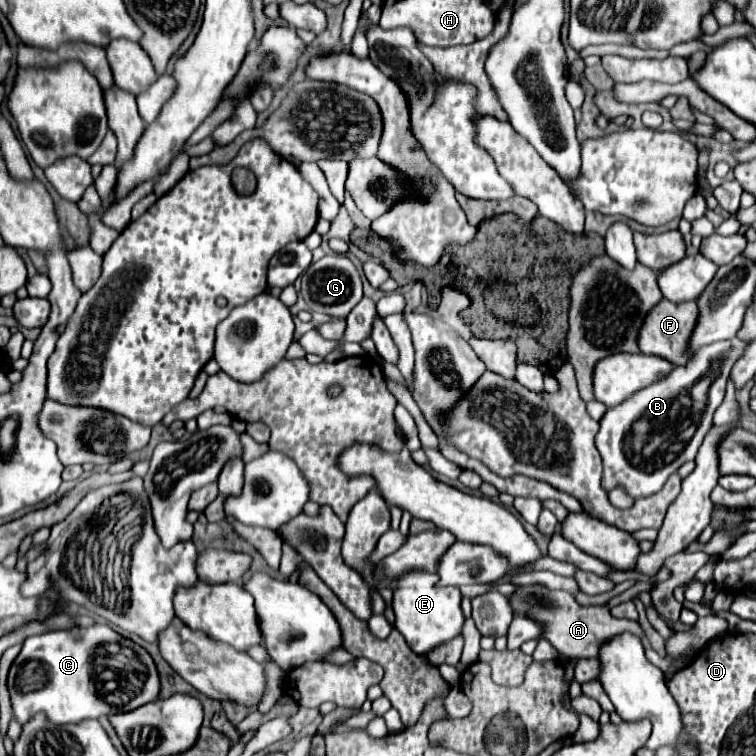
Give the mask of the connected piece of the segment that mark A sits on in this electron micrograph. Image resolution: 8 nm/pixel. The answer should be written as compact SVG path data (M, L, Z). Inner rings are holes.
M542 584L532 586L516 586L516 590L508 596L514 614L526 614L534 622L542 626L542 638L546 638L558 654L570 658L598 658L598 648L608 638L620 632L632 632L636 636L644 636L638 622L618 620L610 614L610 608L604 606L580 606L572 594L562 590L550 590Z

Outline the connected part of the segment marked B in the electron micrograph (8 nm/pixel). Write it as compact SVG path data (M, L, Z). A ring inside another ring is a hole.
M738 338L712 342L710 346L704 346L698 350L684 366L676 366L666 378L660 382L654 382L646 386L644 390L638 390L630 398L626 398L622 404L608 408L606 414L600 420L600 432L596 434L596 448L602 456L604 472L602 472L602 488L606 492L612 492L614 488L624 488L624 492L632 498L644 498L652 496L674 474L684 462L694 460L696 452L712 428L712 416L716 408L722 404L726 394L726 378L736 364L736 360L744 354L746 342Z

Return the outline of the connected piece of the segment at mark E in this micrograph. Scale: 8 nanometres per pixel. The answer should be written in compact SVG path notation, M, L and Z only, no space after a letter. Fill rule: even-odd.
M408 570L394 582L394 600L392 610L396 610L394 626L406 638L410 650L416 654L424 654L434 646L456 638L462 632L462 608L460 608L460 590L454 586L438 586L432 584L432 578L438 574L430 574L426 570Z

